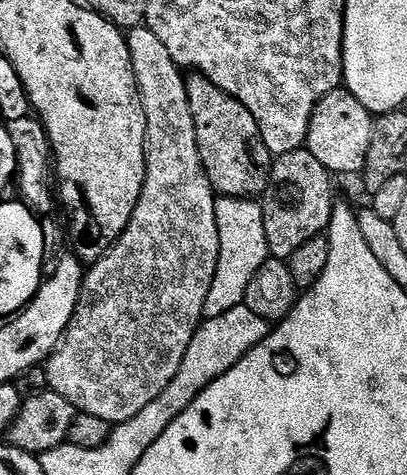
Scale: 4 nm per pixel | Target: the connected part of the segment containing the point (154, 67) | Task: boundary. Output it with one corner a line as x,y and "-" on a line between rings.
139,27
129,30
126,42
132,55
138,87
142,91
142,106
146,112
146,178
144,179
144,187
140,191
136,211
132,211
132,219
120,235
118,242
99,261
93,262
85,270
82,290
78,296
76,311
72,315
70,325
66,328
66,333
62,336
61,341
58,342
58,348
44,362
49,392
64,395
64,399
68,399
68,403
72,403
75,411
96,415
97,418
110,422
111,426
132,419
132,415
140,415
140,411
144,411
144,407
148,407
148,403
152,403
152,399
156,399
156,395
160,395
160,391
164,391
164,387
168,387
168,383
172,383
172,379
176,377
176,371
180,371
180,363
184,363
184,354
188,351
188,343
192,343
192,335
196,335
198,326
204,320
202,316
204,299
208,299
208,287
212,287
212,279
216,279
216,267
220,259
220,231
216,227
216,207
214,206
216,194
200,159
196,123
192,119
192,107
188,103
187,78
184,76
183,70
172,59
172,55
168,55
168,47
164,47
164,43
160,43
160,39
156,39
156,35
152,35
150,29

